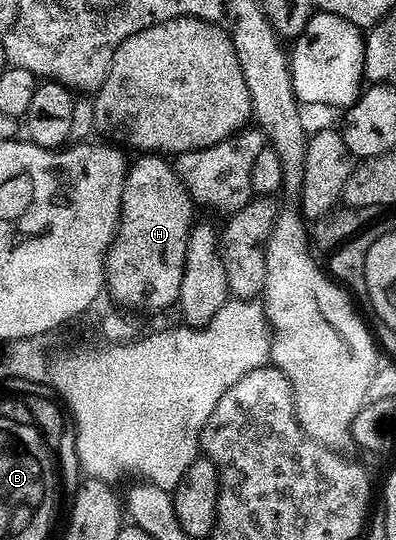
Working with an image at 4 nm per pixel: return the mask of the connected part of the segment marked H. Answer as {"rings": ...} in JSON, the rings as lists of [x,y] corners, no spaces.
{"rings":[[[144,153],[136,157],[136,160],[131,160],[128,173],[124,176],[120,226],[117,227],[116,236],[108,246],[108,255],[104,258],[104,282],[107,294],[112,294],[120,302],[117,304],[121,308],[145,307],[148,311],[160,311],[171,303],[173,306],[179,300],[188,233],[194,223],[192,210],[194,210],[192,198],[176,176],[175,166],[163,154]]]}

